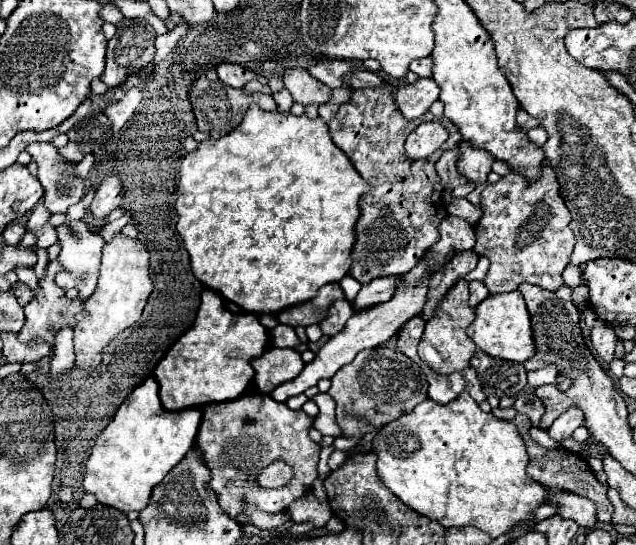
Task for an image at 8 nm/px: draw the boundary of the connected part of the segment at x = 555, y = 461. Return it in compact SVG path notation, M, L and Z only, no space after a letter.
M517 414L513 422L515 422L515 426L519 428L519 432L521 432L521 436L523 436L525 444L527 444L529 458L531 458L527 472L529 472L537 482L541 482L543 486L547 486L549 490L555 490L555 492L571 492L571 494L579 494L579 496L585 496L585 498L593 500L595 506L597 506L597 518L599 518L599 522L611 522L613 504L611 504L609 498L607 498L607 486L601 484L601 482L595 478L595 474L591 472L591 468L587 466L587 462L585 462L579 454L569 452L569 450L565 450L565 448L553 448L553 450L549 450L549 448L543 448L541 444L537 444L537 442L529 436L531 420L529 420L525 414Z

